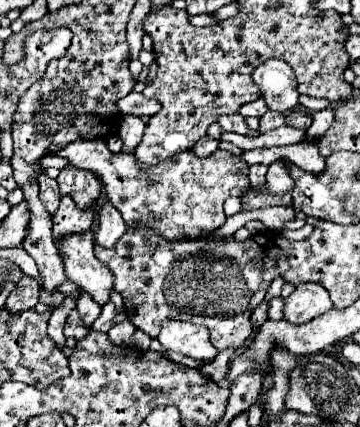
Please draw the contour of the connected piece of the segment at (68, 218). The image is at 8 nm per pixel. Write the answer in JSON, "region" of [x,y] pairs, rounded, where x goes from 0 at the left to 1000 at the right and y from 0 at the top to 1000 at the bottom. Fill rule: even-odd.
{"region":[[[169,459],[169,482],[147,501],[147,567],[169,562],[186,548],[236,543],[253,534],[264,511],[264,482],[247,482],[242,492],[219,492],[197,464]]]}

